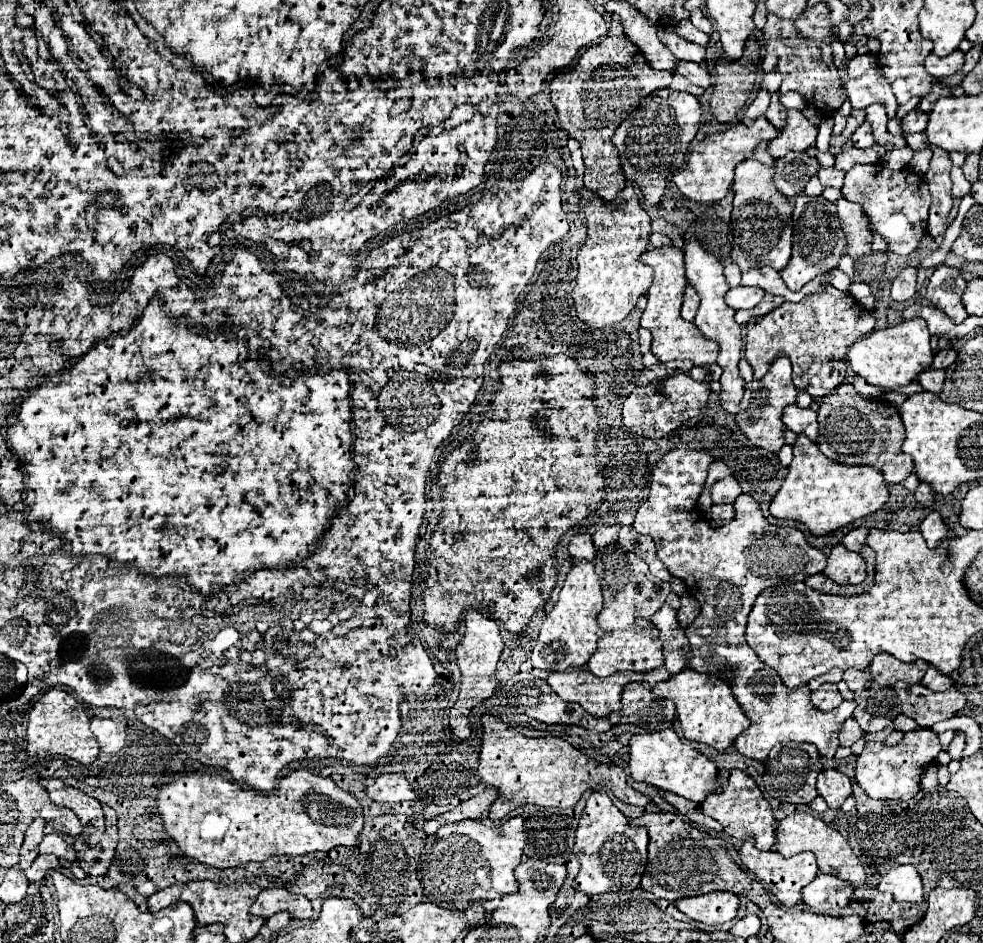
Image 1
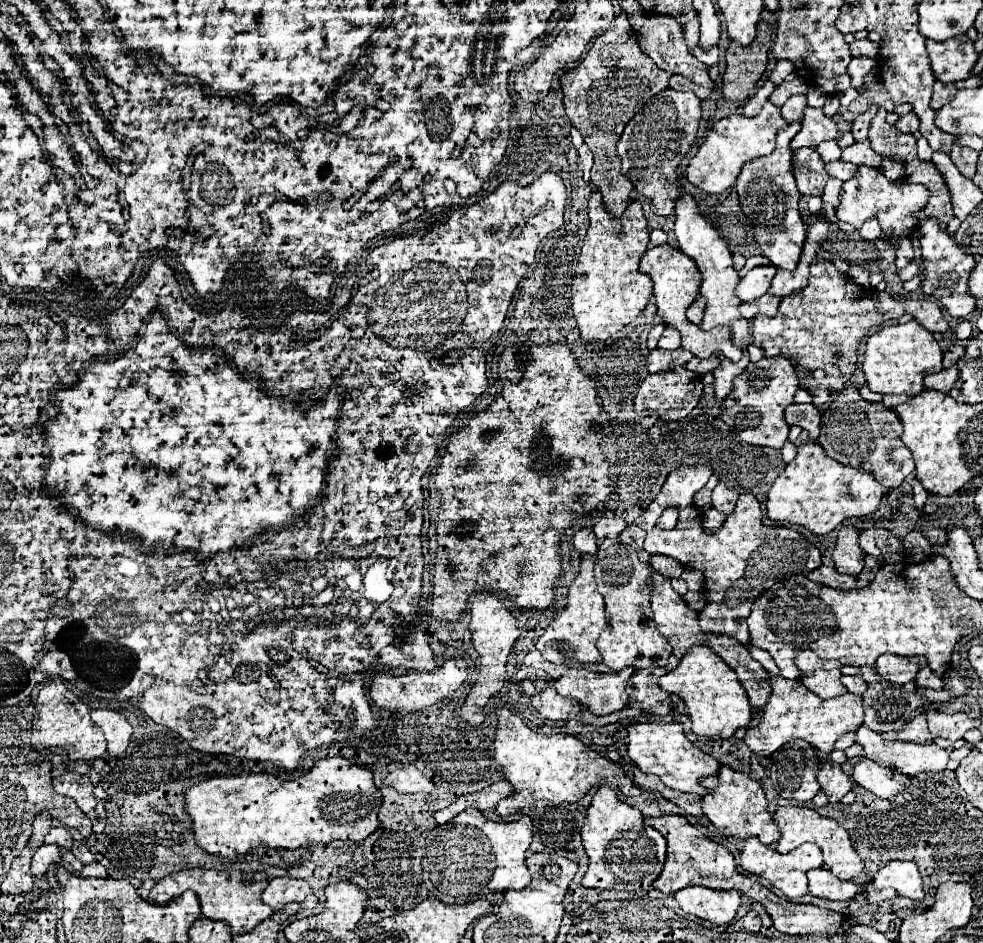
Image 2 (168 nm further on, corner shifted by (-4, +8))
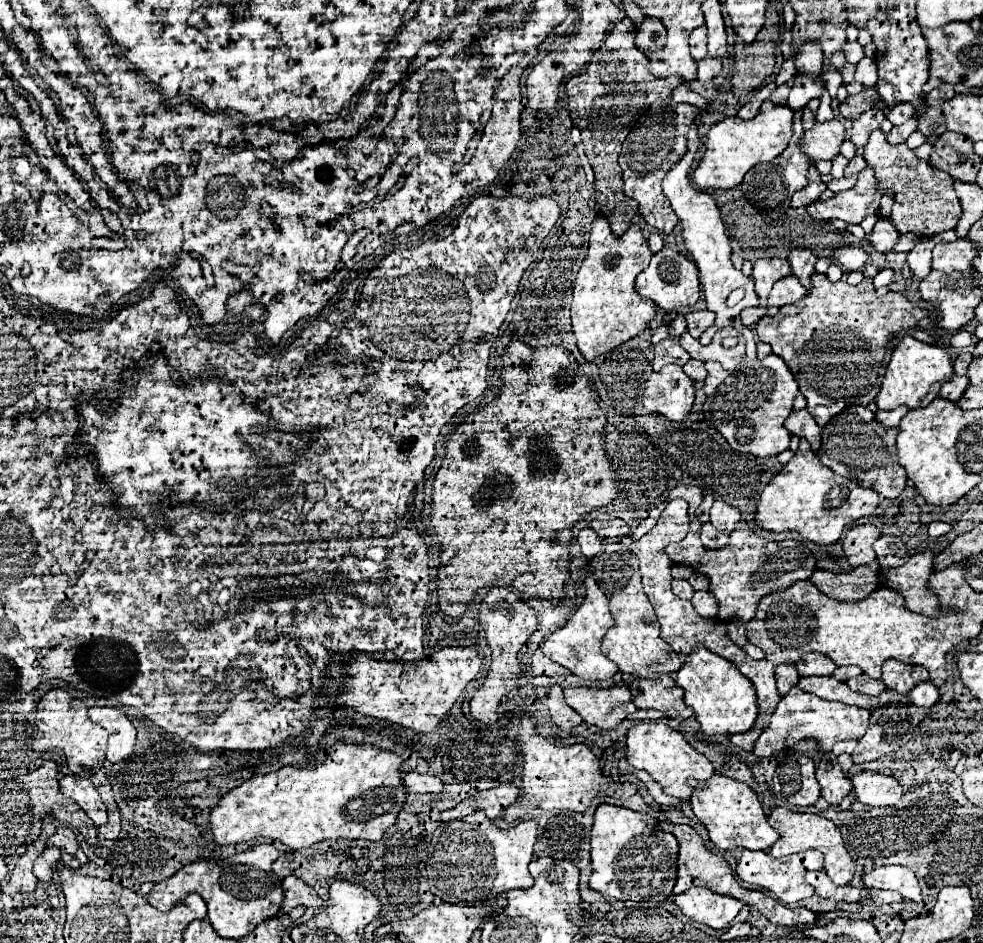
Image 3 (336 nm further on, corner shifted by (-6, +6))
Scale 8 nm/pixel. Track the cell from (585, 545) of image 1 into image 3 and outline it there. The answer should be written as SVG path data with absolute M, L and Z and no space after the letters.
M584 527L584 529L580 531L580 535L578 535L578 543L580 543L580 549L582 549L582 553L584 553L586 557L594 557L594 555L598 555L600 545L602 545L602 541L598 539L598 535L596 535L594 529L590 529L590 527Z

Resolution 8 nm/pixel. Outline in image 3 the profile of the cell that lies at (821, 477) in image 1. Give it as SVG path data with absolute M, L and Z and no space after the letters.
M800 439L792 461L762 491L756 507L756 525L768 531L798 531L818 545L830 545L840 539L842 529L850 527L852 521L872 515L878 503L880 497L876 491L862 487L858 481L834 475L822 465L808 441Z

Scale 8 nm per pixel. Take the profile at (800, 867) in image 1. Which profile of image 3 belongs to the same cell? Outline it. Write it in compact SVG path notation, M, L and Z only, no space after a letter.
M742 849L740 859L738 859L738 867L736 867L736 875L744 883L750 883L750 885L756 885L756 887L764 887L764 889L772 891L774 897L780 899L782 903L794 905L794 903L814 895L814 889L804 881L804 877L806 877L808 871L822 869L822 865L824 865L824 855L820 851L804 851L804 853L788 855L788 857L782 857L782 859L774 859L766 851Z

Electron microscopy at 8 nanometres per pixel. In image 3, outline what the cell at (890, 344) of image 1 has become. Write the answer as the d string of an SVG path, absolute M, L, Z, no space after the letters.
M902 335L898 337L898 345L894 347L892 359L886 367L880 393L876 395L876 405L878 409L894 409L898 405L906 405L910 409L926 407L938 397L940 385L950 381L952 377L954 377L952 361L944 347L918 341L912 335Z

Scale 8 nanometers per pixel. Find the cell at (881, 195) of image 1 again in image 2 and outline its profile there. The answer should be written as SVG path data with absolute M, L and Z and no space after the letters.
M862 165L858 169L858 173L850 181L844 183L842 193L840 193L840 205L836 207L836 217L838 217L838 221L852 223L856 229L860 229L868 217L876 217L880 221L882 231L894 231L898 235L910 235L918 225L914 215L926 205L928 195L930 193L926 191L926 187L910 185L904 179L890 183L882 175L880 169Z

